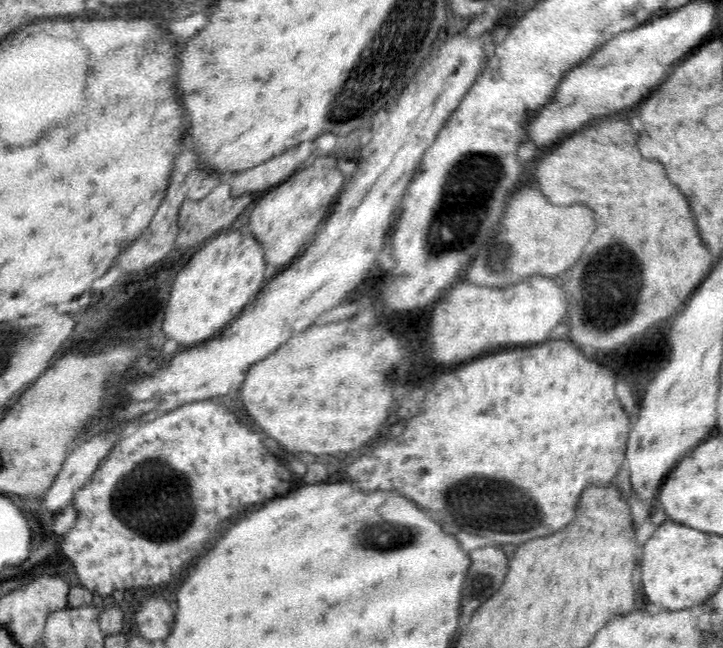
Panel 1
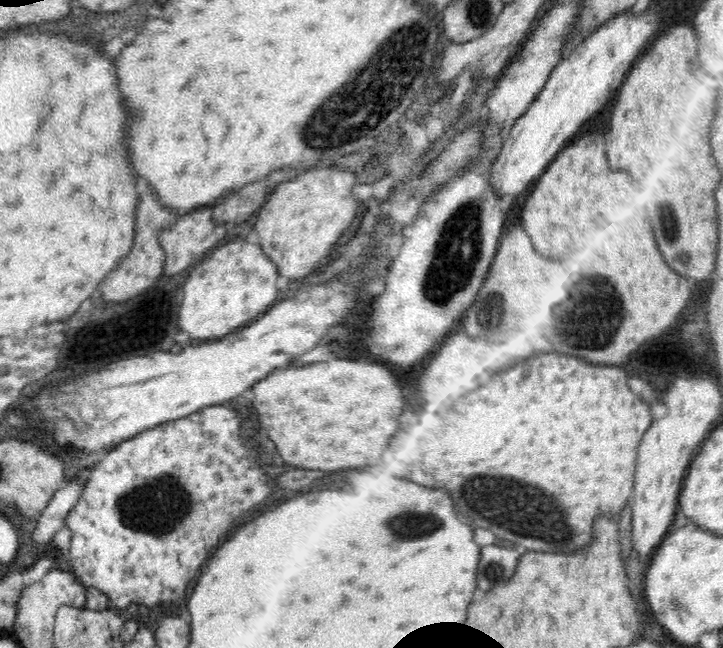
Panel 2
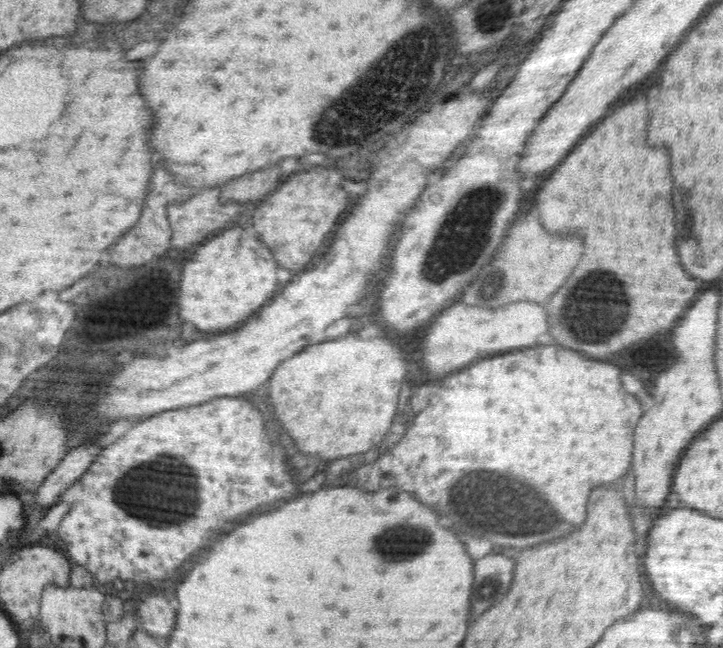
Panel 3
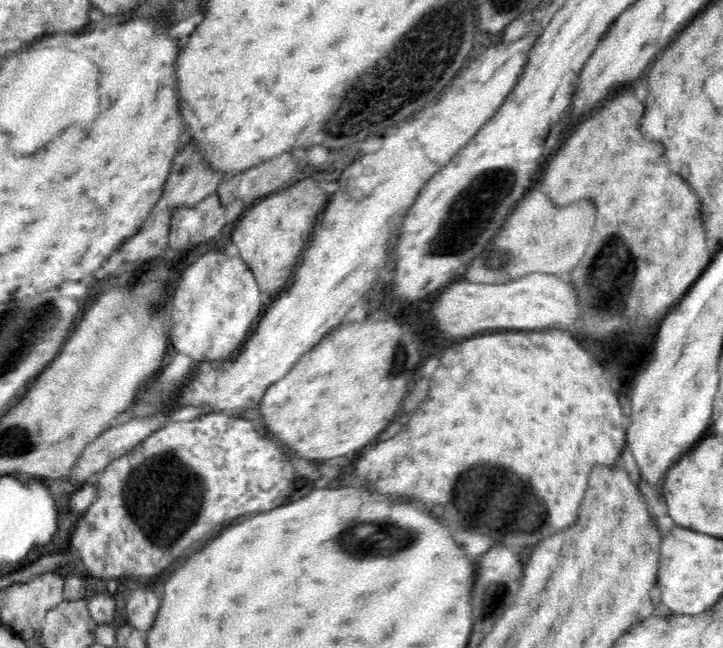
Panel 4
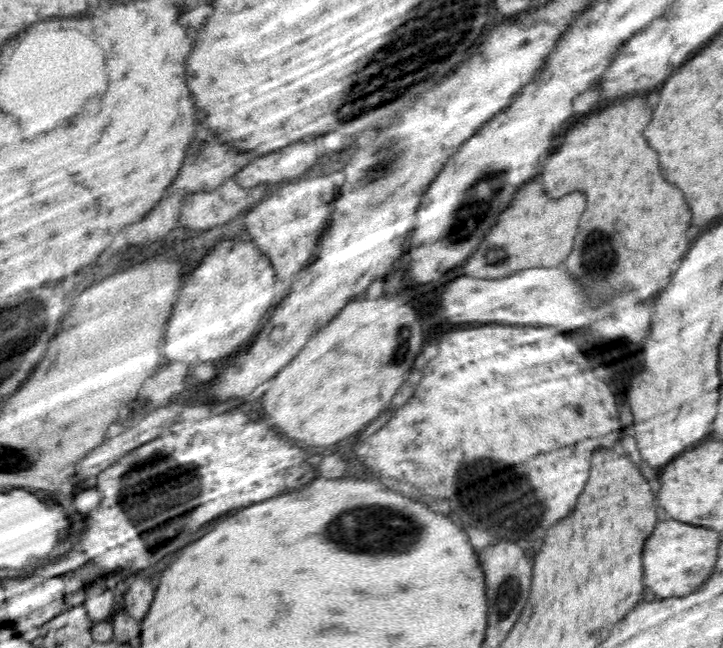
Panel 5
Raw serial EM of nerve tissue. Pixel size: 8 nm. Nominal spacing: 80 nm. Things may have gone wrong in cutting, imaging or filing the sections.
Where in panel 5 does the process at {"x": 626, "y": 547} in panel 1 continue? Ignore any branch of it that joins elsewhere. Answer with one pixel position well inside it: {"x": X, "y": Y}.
{"x": 586, "y": 578}

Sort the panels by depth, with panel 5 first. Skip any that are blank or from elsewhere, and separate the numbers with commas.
5, 4, 1, 3, 2

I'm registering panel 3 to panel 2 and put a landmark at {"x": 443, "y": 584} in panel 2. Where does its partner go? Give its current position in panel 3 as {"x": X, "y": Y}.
{"x": 443, "y": 609}

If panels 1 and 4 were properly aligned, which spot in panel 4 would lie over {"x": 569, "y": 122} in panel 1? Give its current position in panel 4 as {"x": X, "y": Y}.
{"x": 578, "y": 121}

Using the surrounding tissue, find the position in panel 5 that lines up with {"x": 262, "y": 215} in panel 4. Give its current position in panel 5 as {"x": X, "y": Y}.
{"x": 280, "y": 201}

